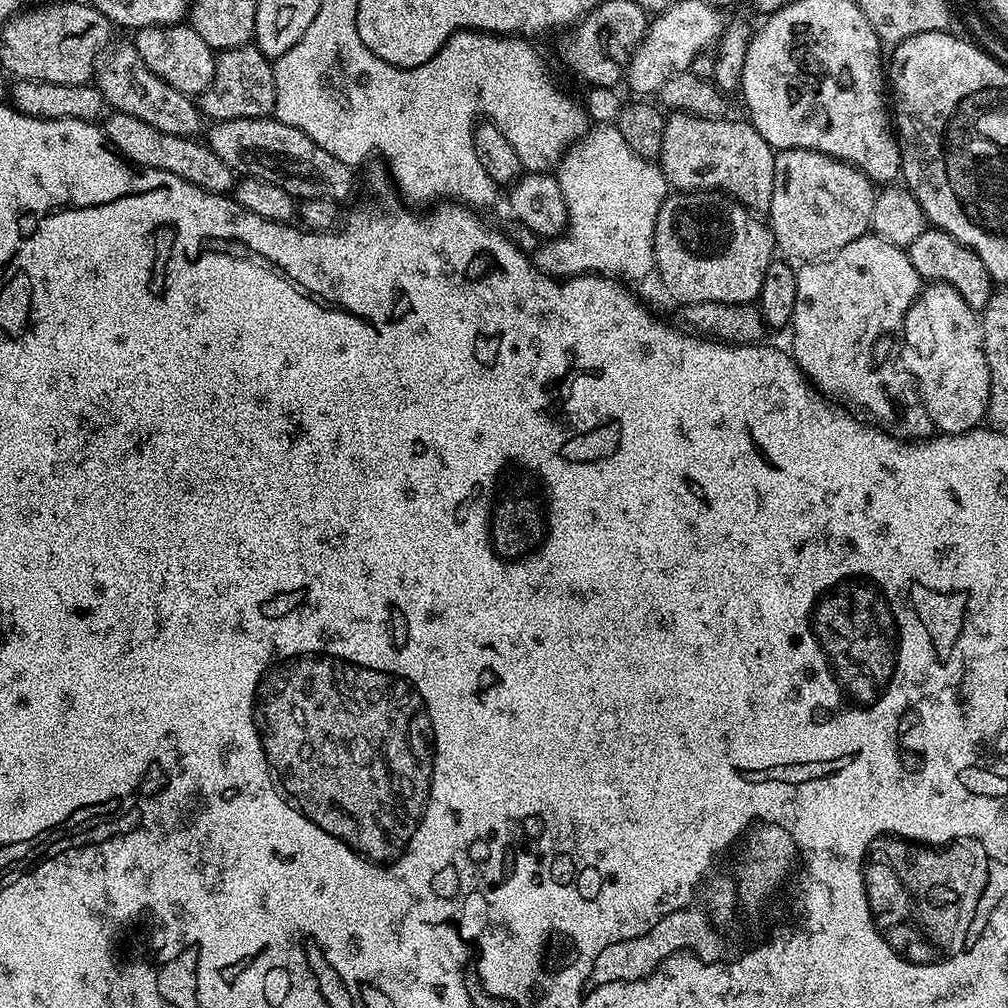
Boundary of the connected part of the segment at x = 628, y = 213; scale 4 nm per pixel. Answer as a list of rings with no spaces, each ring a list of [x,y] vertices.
[[[600,126],[604,128],[596,128],[587,133],[579,142],[572,145],[561,158],[558,167],[555,169],[554,177],[558,182],[558,186],[562,190],[562,198],[566,202],[566,210],[568,211],[568,227],[566,234],[561,234],[555,238],[549,239],[540,249],[537,250],[536,256],[534,252],[534,263],[541,272],[553,278],[567,278],[570,276],[583,276],[585,274],[599,274],[609,278],[619,278],[624,282],[632,282],[628,280],[644,280],[649,275],[653,275],[656,267],[656,259],[654,258],[654,222],[658,222],[658,210],[662,206],[662,202],[670,195],[670,189],[666,178],[662,174],[659,163],[653,162],[651,159],[644,159],[636,156],[634,150],[626,144],[622,134],[616,126]]]

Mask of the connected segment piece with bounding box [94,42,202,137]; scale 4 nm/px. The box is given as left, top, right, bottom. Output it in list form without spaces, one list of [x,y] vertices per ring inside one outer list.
[[[135,43],[118,44],[103,57],[94,77],[96,87],[104,95],[105,105],[122,114],[130,114],[130,118],[147,122],[154,126],[154,130],[162,130],[162,134],[195,137],[202,123],[197,101],[158,78],[158,74],[154,74],[138,54]]]

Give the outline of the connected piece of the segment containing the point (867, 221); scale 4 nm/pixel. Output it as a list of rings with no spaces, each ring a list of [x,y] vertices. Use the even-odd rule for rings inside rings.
[[[805,148],[779,149],[774,158],[774,194],[770,198],[770,210],[766,213],[777,249],[792,262],[811,262],[831,257],[833,252],[871,229],[871,210],[874,209],[877,193],[873,181],[853,164]]]

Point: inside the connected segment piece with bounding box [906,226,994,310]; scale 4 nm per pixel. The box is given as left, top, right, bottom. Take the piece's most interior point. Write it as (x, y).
(937, 257)

